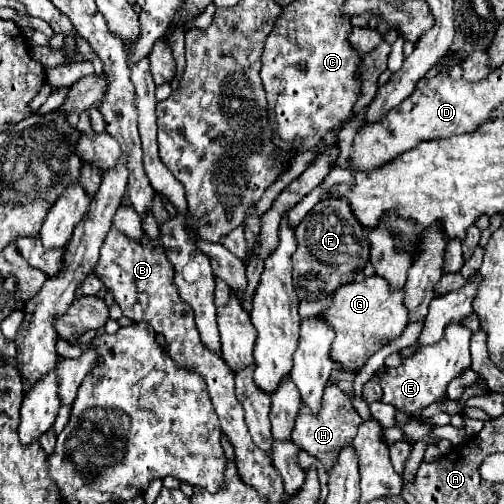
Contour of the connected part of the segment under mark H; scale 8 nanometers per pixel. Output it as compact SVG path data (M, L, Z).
M329 384L323 396L323 404L319 414L311 414L311 410L307 410L305 406L301 406L299 418L295 422L295 430L293 430L293 442L309 452L311 456L315 456L319 462L323 462L325 470L329 472L333 468L333 464L337 462L339 452L345 448L345 444L351 442L351 438L355 438L355 430L361 424L361 416L355 412L355 408L351 406L349 396L339 390L335 384Z

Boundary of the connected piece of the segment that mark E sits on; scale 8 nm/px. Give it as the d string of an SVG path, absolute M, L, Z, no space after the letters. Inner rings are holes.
M451 324L445 330L445 336L435 346L421 346L411 358L405 358L405 362L397 370L385 370L385 374L379 378L379 386L383 390L381 402L393 404L399 412L417 414L423 408L427 408L433 402L443 400L447 384L461 376L471 366L471 354L469 354L469 338L471 330L467 330L461 324Z

